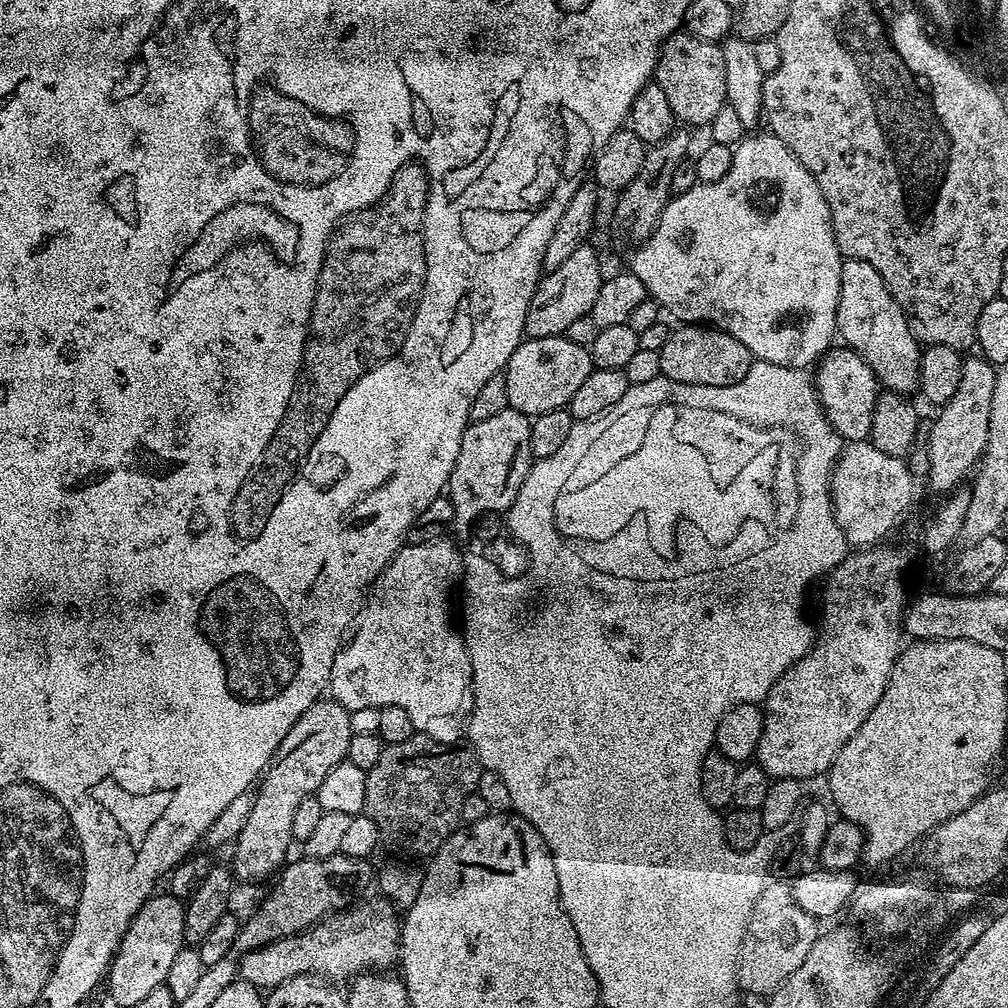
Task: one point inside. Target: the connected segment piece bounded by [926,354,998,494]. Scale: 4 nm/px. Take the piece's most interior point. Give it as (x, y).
(958, 436)

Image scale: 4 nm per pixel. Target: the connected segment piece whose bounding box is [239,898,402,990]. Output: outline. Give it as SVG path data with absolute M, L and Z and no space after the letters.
M383 898L329 914L319 924L295 935L247 952L240 960L239 979L261 990L271 990L295 976L313 975L328 982L351 981L366 972L383 973L400 958L401 917Z

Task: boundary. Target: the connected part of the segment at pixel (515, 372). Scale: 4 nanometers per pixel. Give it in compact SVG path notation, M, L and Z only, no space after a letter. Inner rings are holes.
M567 335L550 338L525 338L518 350L510 354L510 362L503 371L506 378L508 407L526 417L541 416L550 410L567 408L578 386L592 373L591 351L568 340Z

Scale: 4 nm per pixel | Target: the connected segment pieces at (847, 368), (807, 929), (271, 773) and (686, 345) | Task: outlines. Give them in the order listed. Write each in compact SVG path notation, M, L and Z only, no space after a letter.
M847 346L839 347L828 348L819 361L820 369L814 379L815 399L841 441L864 442L870 437L870 422L874 422L874 406L880 397L882 385L876 379L874 370L866 366L866 362L857 352Z
M773 879L762 890L762 898L758 898L758 906L754 906L754 914L750 916L750 926L746 926L737 985L752 996L771 997L806 962L806 954L810 954L818 935L816 928L818 921L802 910L794 898L791 883Z
M331 698L316 700L310 710L290 726L290 734L282 738L255 789L254 810L250 810L242 834L234 841L236 853L232 856L230 871L237 881L272 878L283 869L289 859L288 847L294 844L290 825L297 807L302 798L315 796L318 786L322 786L322 778L326 778L338 762L347 760L351 737L350 712Z
M680 326L677 332L672 332L664 340L664 345L659 345L658 351L661 358L660 375L670 378L674 382L693 384L694 386L730 386L736 384L750 370L754 357L738 338L730 338L730 334L719 332L711 326Z

